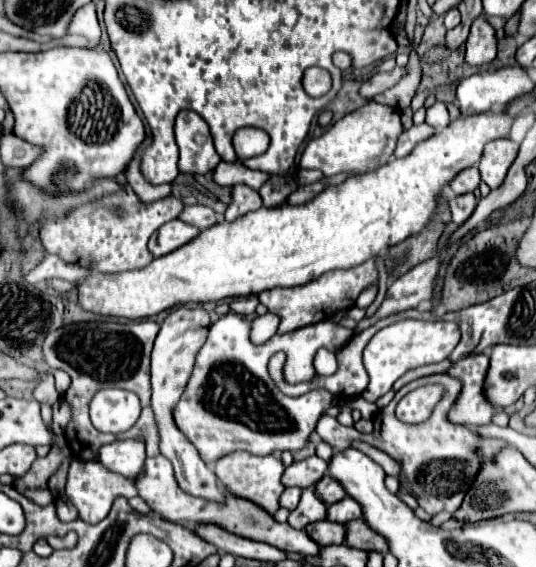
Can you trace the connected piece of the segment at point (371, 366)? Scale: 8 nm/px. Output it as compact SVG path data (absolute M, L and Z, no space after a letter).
M398 320L380 332L372 336L372 340L364 348L364 368L370 376L370 384L362 398L376 402L380 396L388 392L388 384L394 384L402 374L408 370L414 370L424 364L432 362L442 362L444 358L450 356L450 352L456 348L460 342L460 328L456 322L446 322L446 320L436 320L436 322L424 322L424 320Z

